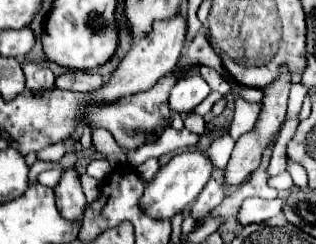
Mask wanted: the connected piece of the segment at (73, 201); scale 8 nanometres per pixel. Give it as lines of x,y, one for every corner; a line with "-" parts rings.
67,170
61,176
61,182
55,186
57,196
57,210
65,220
79,222
85,212
85,194
81,190
81,182
75,170

